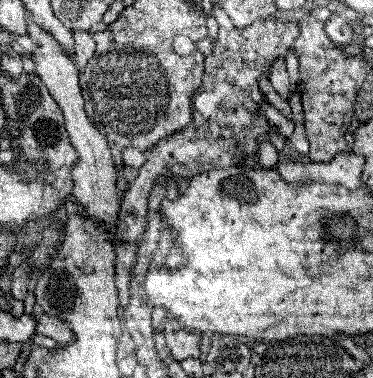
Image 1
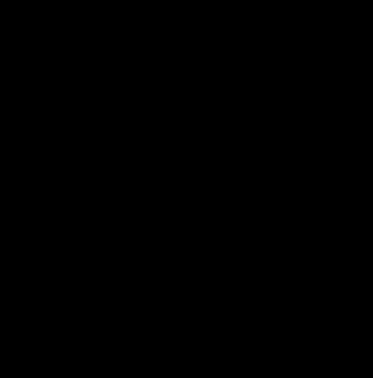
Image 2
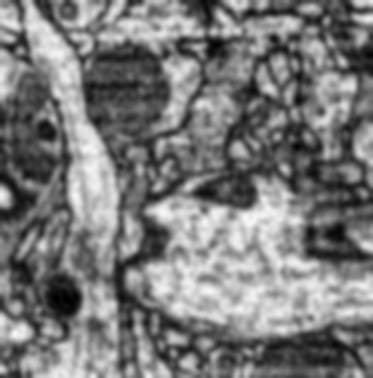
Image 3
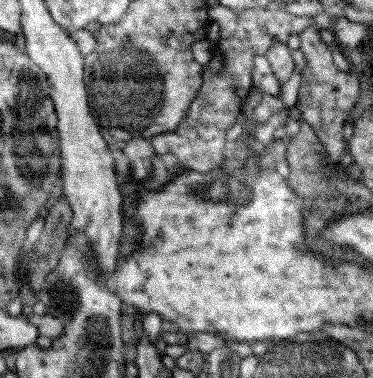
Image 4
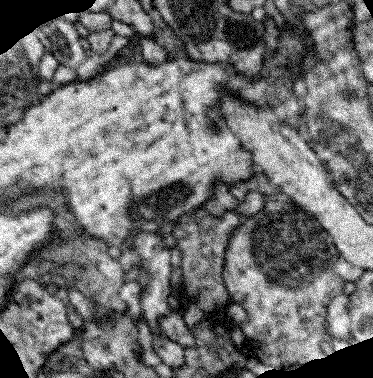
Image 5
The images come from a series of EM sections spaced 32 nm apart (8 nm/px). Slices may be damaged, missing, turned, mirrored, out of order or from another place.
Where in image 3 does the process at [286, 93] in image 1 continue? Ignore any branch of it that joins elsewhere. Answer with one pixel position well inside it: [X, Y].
[279, 63]

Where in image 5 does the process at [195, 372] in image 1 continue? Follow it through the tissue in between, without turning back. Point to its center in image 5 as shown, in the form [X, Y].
[99, 42]

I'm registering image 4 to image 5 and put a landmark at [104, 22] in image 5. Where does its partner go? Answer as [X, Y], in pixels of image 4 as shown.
[178, 375]

